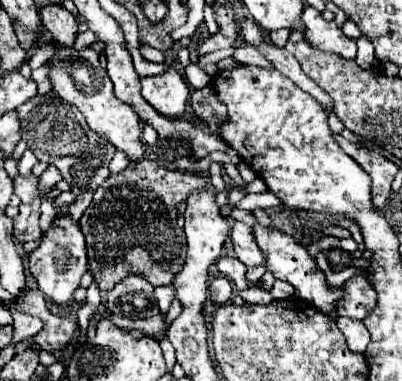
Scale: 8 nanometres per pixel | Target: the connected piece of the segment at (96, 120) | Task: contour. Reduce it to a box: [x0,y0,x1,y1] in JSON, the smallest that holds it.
[48,46,146,162]

